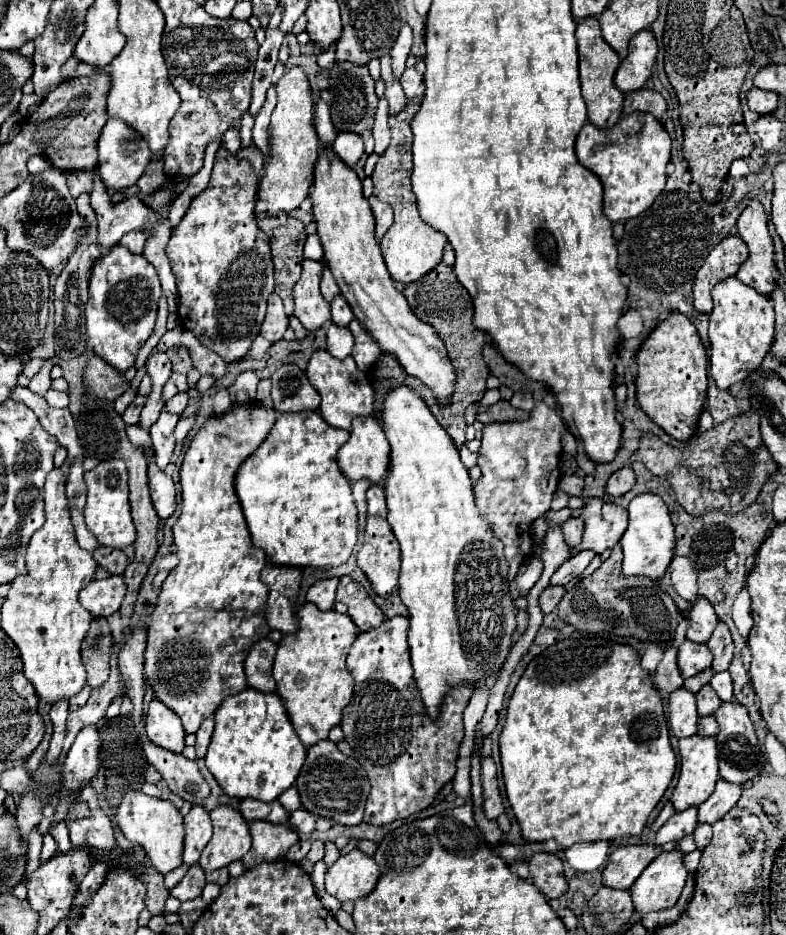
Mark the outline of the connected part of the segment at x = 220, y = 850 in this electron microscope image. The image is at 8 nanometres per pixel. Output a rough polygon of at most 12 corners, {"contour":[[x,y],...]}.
{"contour":[[233,807],[209,815],[213,837],[199,865],[215,871],[251,847],[247,821]]}

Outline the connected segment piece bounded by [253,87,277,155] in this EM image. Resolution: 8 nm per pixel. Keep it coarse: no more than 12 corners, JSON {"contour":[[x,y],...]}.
{"contour":[[275,87],[257,113],[253,143],[269,155],[269,117],[277,105]]}

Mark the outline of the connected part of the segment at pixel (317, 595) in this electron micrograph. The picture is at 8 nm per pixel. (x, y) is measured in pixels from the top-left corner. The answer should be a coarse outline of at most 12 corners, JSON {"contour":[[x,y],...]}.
{"contour":[[323,579],[307,591],[321,611],[333,609],[339,579]]}

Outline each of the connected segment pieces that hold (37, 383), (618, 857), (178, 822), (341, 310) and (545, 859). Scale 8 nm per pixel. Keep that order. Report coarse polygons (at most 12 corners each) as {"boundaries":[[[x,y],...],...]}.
{"boundaries":[[[46,362],[28,387],[43,397],[51,388],[52,362]],[[655,845],[617,847],[603,869],[603,885],[631,889],[661,855]],[[129,791],[117,823],[165,875],[183,863],[171,801]],[[341,295],[331,301],[331,321],[347,327],[353,311]],[[553,853],[529,861],[531,881],[547,899],[567,893],[563,863]]]}

